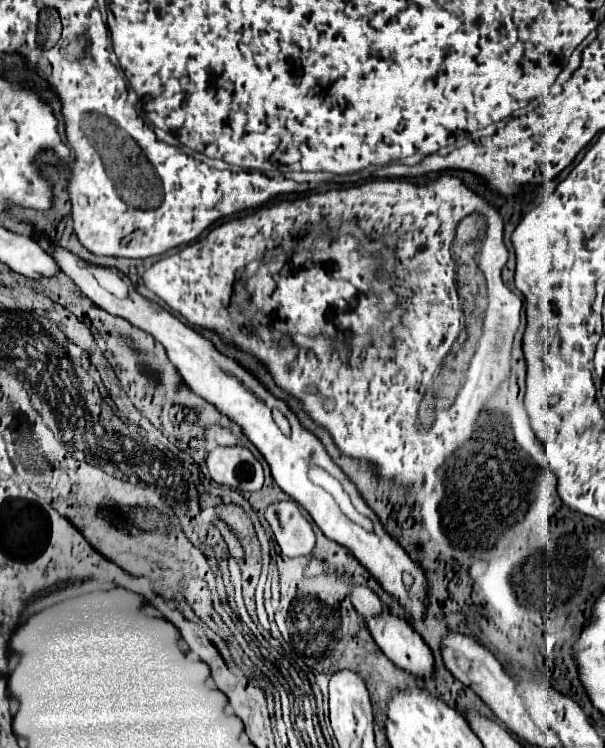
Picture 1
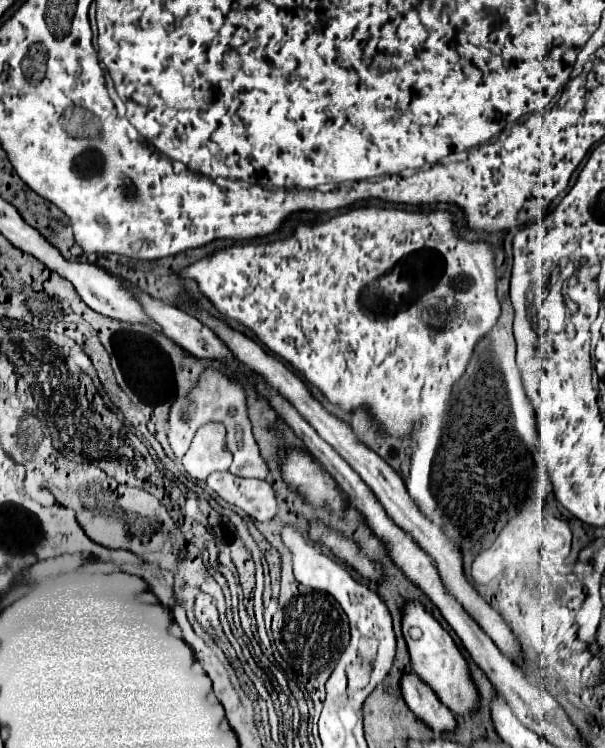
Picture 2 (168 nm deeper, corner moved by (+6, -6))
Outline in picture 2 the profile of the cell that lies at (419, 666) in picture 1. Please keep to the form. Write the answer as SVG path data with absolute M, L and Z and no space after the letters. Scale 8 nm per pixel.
M407 672L401 676L399 684L411 712L415 712L423 722L427 722L435 732L455 730L455 714L441 704L439 696L427 682L423 682L421 676L417 676L415 672Z

